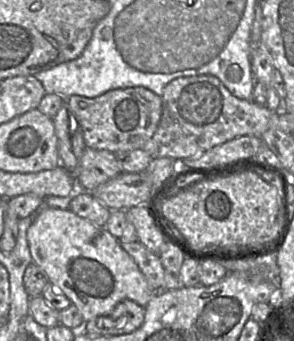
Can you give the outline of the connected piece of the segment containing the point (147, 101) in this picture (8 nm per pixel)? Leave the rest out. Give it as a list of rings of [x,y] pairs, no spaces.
[[[144,87],[113,89],[94,98],[72,95],[66,102],[82,128],[85,145],[112,153],[142,149],[162,116],[162,97]]]

